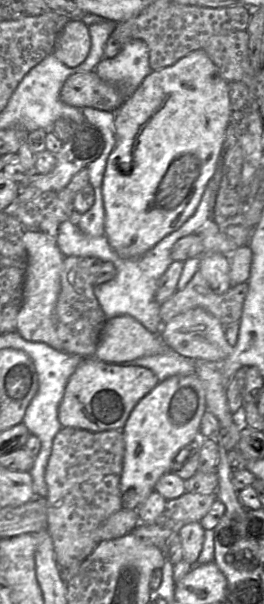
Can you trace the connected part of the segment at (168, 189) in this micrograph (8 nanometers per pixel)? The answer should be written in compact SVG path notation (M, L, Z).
M204 49L190 52L175 64L160 70L152 71L125 100L115 113L116 145L110 154L103 176L102 195L105 210L104 232L113 250L124 259L138 258L153 248L164 237L179 229L196 211L204 190L216 171L220 162L220 154L225 140L225 133L231 119L231 104L229 82L220 74L219 69L210 59Z

